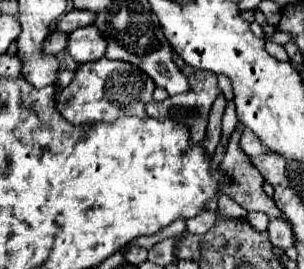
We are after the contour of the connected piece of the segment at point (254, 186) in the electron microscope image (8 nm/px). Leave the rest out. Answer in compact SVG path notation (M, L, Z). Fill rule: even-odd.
M236 128L234 134L232 134L232 140L228 144L226 156L224 156L222 164L220 164L222 170L232 178L232 184L224 186L222 194L232 196L248 212L262 210L270 218L282 216L278 206L274 204L274 200L268 198L264 188L262 188L264 186L264 178L252 166L252 162L246 158L246 154L242 152L238 142L240 142L240 130Z

